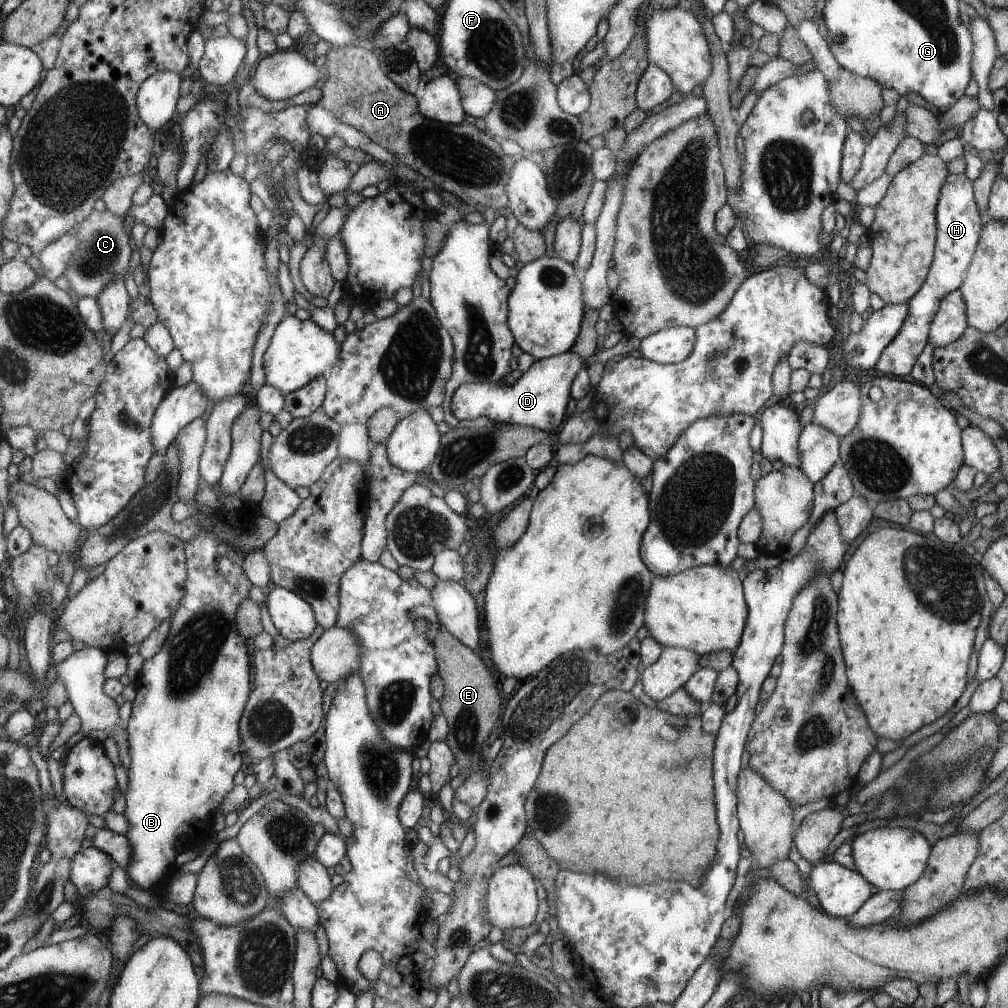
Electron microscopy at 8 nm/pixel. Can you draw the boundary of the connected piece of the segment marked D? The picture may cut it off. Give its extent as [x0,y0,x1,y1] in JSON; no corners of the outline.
[451,352,581,435]

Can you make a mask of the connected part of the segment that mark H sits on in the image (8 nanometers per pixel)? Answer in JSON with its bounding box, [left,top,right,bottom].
[875,173,981,377]

